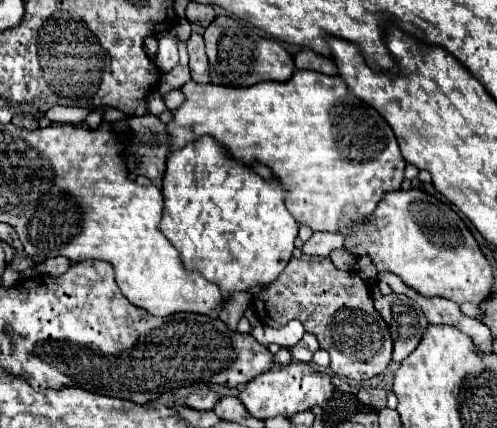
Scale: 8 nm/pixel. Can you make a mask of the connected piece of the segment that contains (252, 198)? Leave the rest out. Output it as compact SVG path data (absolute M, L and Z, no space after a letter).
M210 136L170 152L164 174L164 212L158 224L160 232L180 252L180 260L188 270L200 272L206 280L216 284L224 298L234 292L246 292L252 286L268 286L274 282L292 258L294 238L298 236L298 222L286 210L284 188L276 180L266 182L248 166L236 162Z

